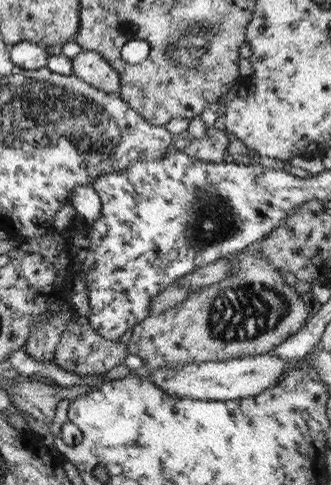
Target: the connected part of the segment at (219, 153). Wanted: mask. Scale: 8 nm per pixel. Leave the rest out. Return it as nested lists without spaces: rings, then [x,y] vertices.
[[[213,126],[206,127],[206,130],[205,138],[189,137],[190,142],[183,153],[195,159],[203,159],[203,162],[219,163],[223,161],[223,153],[228,144],[227,135]]]

